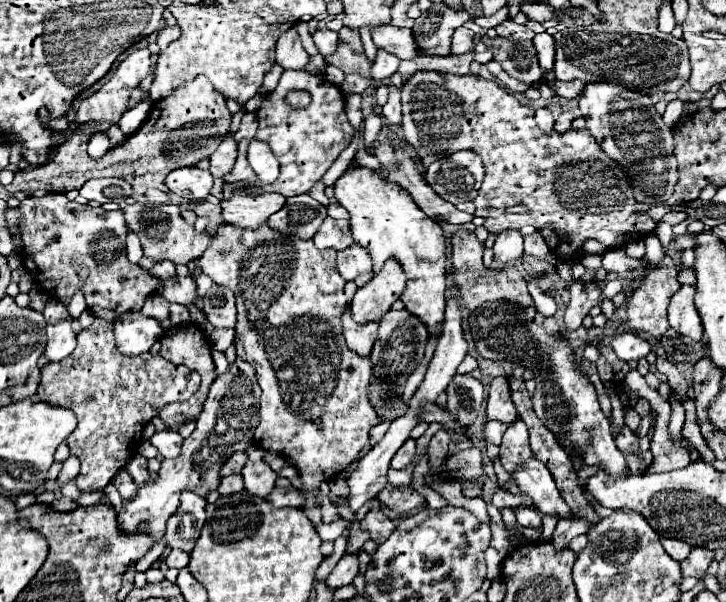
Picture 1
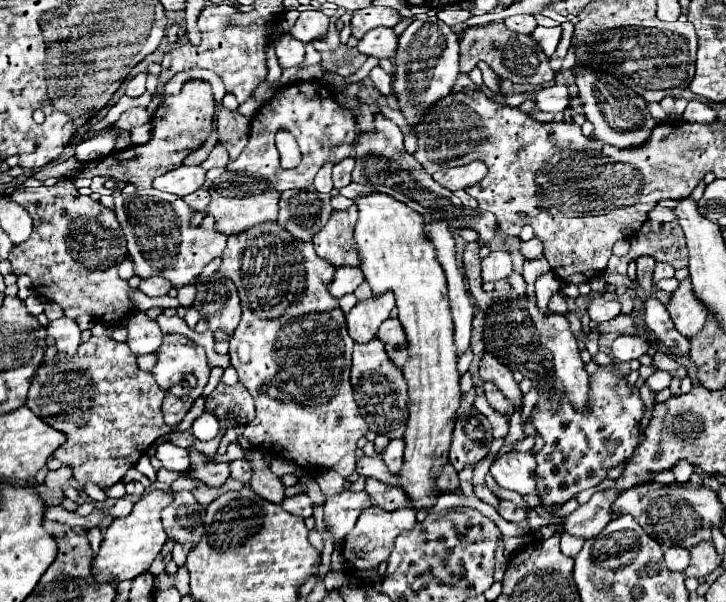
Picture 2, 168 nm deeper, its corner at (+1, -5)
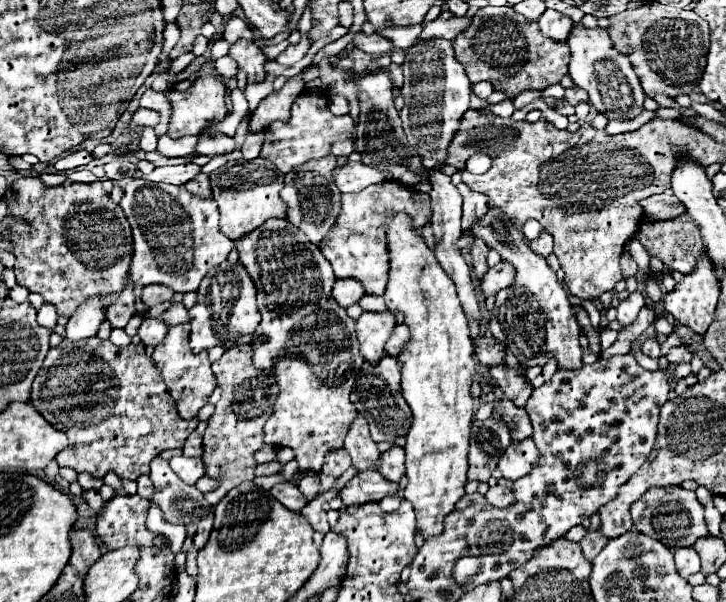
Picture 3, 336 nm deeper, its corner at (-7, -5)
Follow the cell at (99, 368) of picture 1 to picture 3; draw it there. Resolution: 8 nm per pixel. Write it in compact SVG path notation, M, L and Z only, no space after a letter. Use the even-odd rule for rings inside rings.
M97 337L77 343L65 339L59 347L53 347L37 373L37 379L33 381L31 403L55 429L69 437L67 449L55 457L59 467L71 467L77 473L87 471L99 479L109 471L117 473L121 479L137 479L149 471L149 463L163 449L183 447L185 439L199 423L179 417L173 397L169 395L153 361L145 355L145 347L141 343L117 347L111 341L101 341Z

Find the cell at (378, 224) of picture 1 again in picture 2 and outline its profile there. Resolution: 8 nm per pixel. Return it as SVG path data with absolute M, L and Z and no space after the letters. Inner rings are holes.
M379 193L359 197L355 203L359 207L355 241L361 257L361 271L369 281L373 295L385 291L395 295L399 321L409 343L409 359L403 367L403 377L409 387L409 419L403 433L405 457L399 473L399 487L409 495L413 509L425 511L437 503L439 489L433 477L441 475L449 461L455 413L461 407L463 395L445 273L435 259L433 243L423 235L423 217L417 211L399 203L391 195Z

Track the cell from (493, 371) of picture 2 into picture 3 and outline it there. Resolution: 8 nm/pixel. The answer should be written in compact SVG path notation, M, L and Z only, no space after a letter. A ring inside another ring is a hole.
M479 337L475 341L475 355L477 361L485 367L505 365L505 345L493 337Z

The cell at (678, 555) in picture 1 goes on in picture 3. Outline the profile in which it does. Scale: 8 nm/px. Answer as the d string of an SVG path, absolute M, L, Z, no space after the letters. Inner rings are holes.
M679 549L675 551L675 565L681 577L691 577L699 571L699 555L695 549Z

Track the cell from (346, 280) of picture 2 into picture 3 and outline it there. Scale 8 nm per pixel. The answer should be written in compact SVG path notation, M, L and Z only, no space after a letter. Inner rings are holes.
M337 279L333 285L333 297L341 307L349 307L357 303L365 295L363 285L357 279Z

